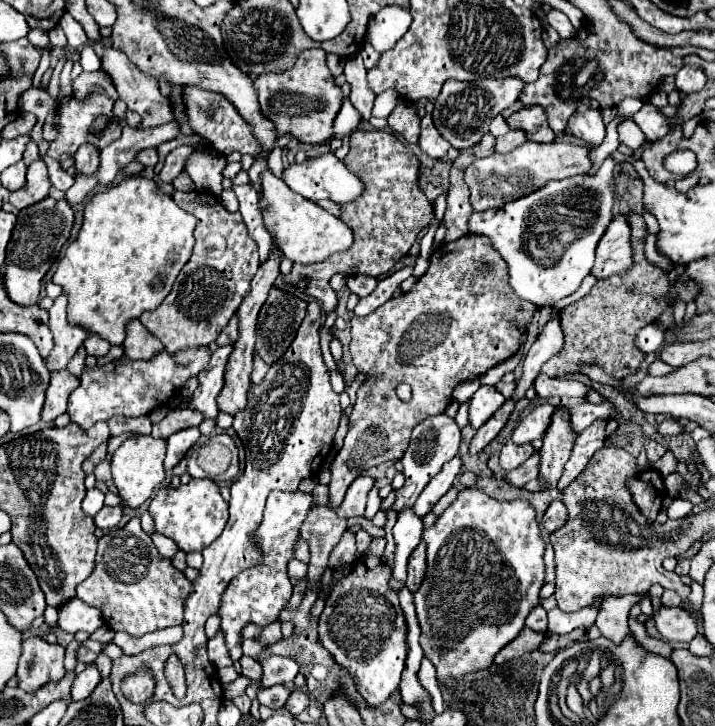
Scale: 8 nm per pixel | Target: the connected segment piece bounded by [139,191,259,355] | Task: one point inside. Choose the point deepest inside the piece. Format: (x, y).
(206, 294)

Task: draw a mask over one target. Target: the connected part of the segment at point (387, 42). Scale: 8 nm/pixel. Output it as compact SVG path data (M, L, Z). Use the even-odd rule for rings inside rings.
M387 5L377 11L369 23L367 41L373 45L375 51L383 53L391 49L411 25L411 13L399 5Z

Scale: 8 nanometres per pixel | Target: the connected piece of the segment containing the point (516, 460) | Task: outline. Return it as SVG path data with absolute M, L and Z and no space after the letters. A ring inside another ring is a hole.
M511 439L503 445L501 453L499 453L499 463L503 469L511 471L515 467L519 467L525 459L529 459L533 455L533 445L531 443L525 443L525 445L515 445Z

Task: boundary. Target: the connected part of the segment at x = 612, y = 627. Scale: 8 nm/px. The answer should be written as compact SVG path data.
M625 595L625 597L609 597L601 603L595 625L599 627L603 637L607 637L615 645L619 645L629 635L627 617L629 617L629 609L637 603L637 599L641 599L641 597Z

